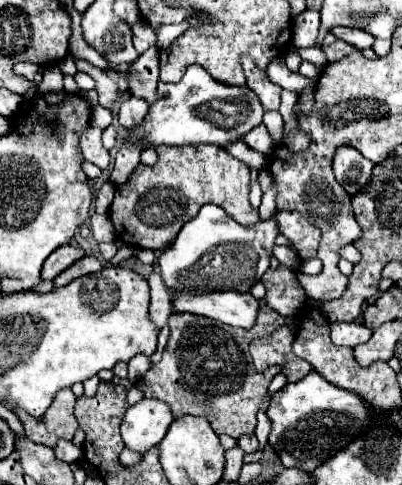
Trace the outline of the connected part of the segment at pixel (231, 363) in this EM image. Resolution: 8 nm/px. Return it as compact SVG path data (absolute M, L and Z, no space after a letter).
M266 304L260 306L252 332L244 328L232 328L204 316L172 314L168 318L170 336L162 360L152 364L142 382L136 386L144 392L146 398L160 398L168 402L172 406L174 418L182 418L186 414L202 416L210 422L216 434L228 434L236 440L244 434L254 434L256 414L266 396L268 384L278 374L278 370L272 368L262 374L256 372L248 352L250 334L252 340L268 336L272 334L272 328L280 324L294 328L296 318L280 318L280 314L270 310Z

